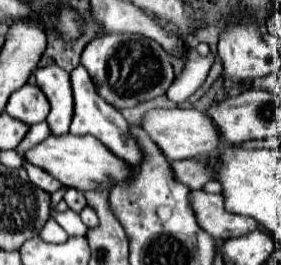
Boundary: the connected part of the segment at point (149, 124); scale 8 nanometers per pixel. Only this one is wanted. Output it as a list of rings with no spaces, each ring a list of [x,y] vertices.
[[[152,109],[146,113],[142,127],[148,131],[148,135],[156,141],[156,145],[162,149],[162,153],[170,159],[192,159],[192,157],[206,157],[206,149],[216,151],[226,141],[222,139],[222,133],[218,125],[202,111],[196,109]]]

